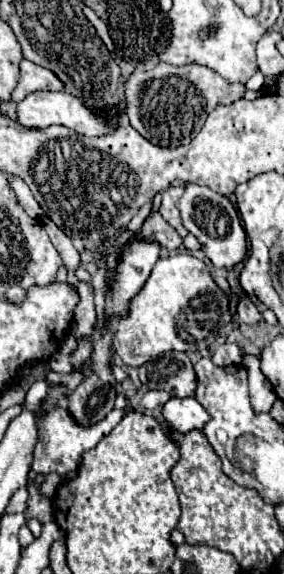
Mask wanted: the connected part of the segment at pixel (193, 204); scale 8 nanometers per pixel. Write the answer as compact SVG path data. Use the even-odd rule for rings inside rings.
M189 184L185 188L183 198L179 200L179 212L183 218L183 226L199 240L201 250L205 252L205 256L217 266L217 268L225 268L231 270L235 264L239 264L245 256L247 256L247 236L245 230L241 226L239 214L235 210L235 206L221 194L205 188L205 186L197 186L197 184ZM219 218L219 232L215 228Z

